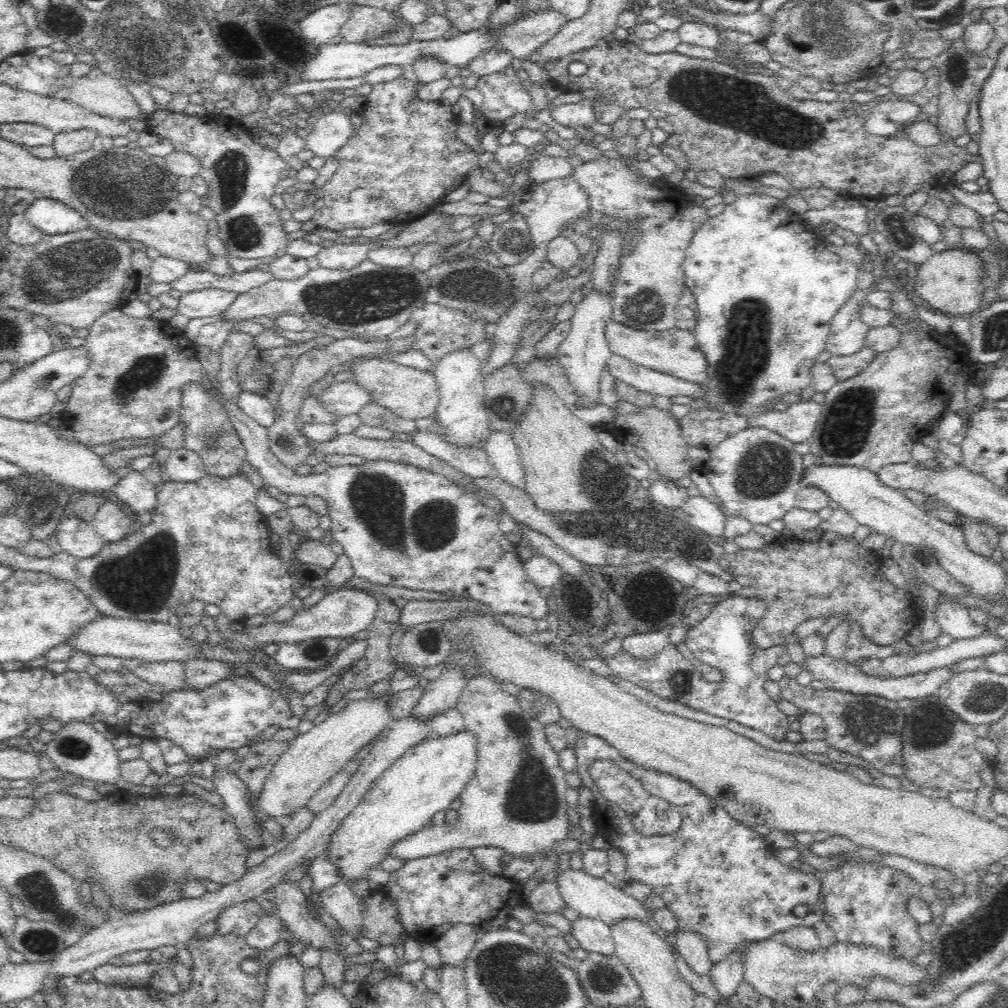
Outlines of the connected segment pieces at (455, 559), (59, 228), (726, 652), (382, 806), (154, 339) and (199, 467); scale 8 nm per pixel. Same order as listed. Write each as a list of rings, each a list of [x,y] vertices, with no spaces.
[[[231,336],[221,356],[221,370],[218,373],[217,395],[221,399],[226,415],[236,429],[246,452],[246,461],[258,470],[268,486],[276,486],[284,494],[317,494],[327,502],[327,514],[332,519],[329,531],[334,540],[342,544],[344,554],[350,557],[353,575],[370,584],[396,586],[408,590],[428,590],[428,592],[449,592],[488,605],[493,615],[518,615],[536,620],[546,620],[552,615],[549,597],[540,595],[536,586],[526,574],[523,561],[518,559],[516,545],[506,539],[498,528],[499,518],[492,509],[482,505],[474,495],[464,491],[456,482],[441,474],[406,466],[402,463],[366,462],[362,466],[338,466],[329,468],[322,474],[299,475],[271,452],[266,427],[260,426],[238,406],[242,392],[237,367],[246,358],[245,352],[252,345],[248,337]]]
[[[52,198],[36,199],[23,215],[32,226],[46,235],[68,234],[88,228],[88,222],[80,212]]]
[[[729,594],[712,607],[709,615],[687,632],[684,641],[696,658],[720,670],[723,676],[720,682],[706,681],[702,672],[690,660],[686,660],[671,642],[648,658],[632,656],[621,650],[607,657],[604,662],[612,675],[629,680],[638,688],[644,688],[662,700],[679,702],[692,710],[734,720],[746,728],[760,730],[776,742],[786,740],[786,734],[791,730],[792,718],[778,709],[776,701],[764,689],[769,680],[768,672],[778,664],[782,650],[760,650],[753,637],[754,627],[767,610],[765,603],[756,597]]]
[[[462,730],[445,737],[428,739],[408,749],[383,775],[374,782],[374,786],[366,792],[362,804],[342,822],[342,826],[334,832],[332,842],[325,853],[338,865],[344,875],[344,883],[362,879],[372,866],[379,865],[385,859],[392,844],[402,841],[425,827],[432,827],[431,820],[438,812],[445,812],[457,801],[466,786],[472,782],[478,764],[478,739],[473,732]]]
[[[120,309],[112,310],[96,320],[81,347],[89,355],[86,373],[72,386],[72,396],[66,403],[66,422],[74,430],[76,438],[84,445],[109,445],[116,440],[156,438],[181,423],[182,388],[201,383],[205,370],[197,358],[197,352],[182,332],[169,324],[168,320],[154,314],[149,318],[134,318]]]
[[[184,448],[171,450],[162,468],[161,476],[166,482],[196,482],[207,475],[202,456]]]

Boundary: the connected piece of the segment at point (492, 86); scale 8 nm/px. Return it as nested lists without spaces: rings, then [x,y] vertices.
[[[513,66],[479,77],[476,87],[483,96],[481,109],[486,120],[503,125],[507,118],[526,113],[533,106],[523,81]]]

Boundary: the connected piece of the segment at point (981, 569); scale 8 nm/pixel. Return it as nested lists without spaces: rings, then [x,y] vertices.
[[[808,466],[803,484],[823,490],[830,500],[835,500],[840,507],[847,510],[860,526],[869,526],[872,532],[904,545],[929,549],[932,556],[938,559],[940,566],[959,584],[970,588],[975,597],[992,601],[996,594],[1005,595],[1007,571],[1002,566],[993,559],[974,554],[967,547],[961,528],[942,521],[936,514],[926,512],[902,491],[882,484],[874,471],[856,466]]]

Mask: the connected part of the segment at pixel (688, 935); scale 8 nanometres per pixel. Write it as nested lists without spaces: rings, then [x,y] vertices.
[[[678,930],[676,933],[678,953],[696,974],[709,974],[713,967],[708,953],[708,944],[702,935],[694,931]]]

